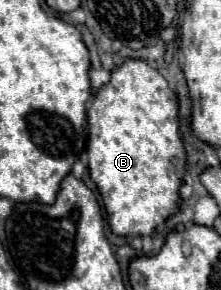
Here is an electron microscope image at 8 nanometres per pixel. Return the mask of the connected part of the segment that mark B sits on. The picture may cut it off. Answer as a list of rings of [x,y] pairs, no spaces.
[[[127,58],[111,72],[111,82],[101,86],[95,94],[89,110],[89,174],[97,184],[107,210],[109,226],[119,236],[149,236],[159,224],[163,224],[179,204],[179,186],[183,182],[185,170],[185,148],[179,138],[177,124],[177,96],[171,92],[165,76],[151,64],[135,58]]]

